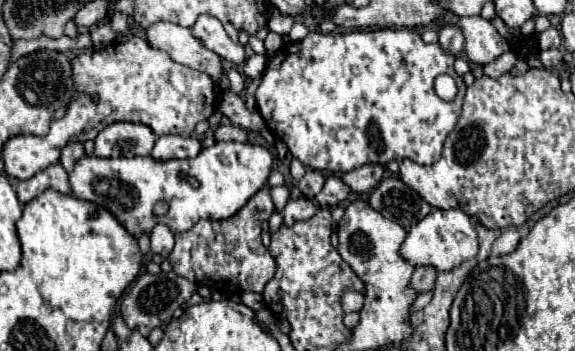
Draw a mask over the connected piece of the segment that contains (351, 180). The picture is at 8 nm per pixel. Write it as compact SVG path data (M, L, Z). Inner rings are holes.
M362 165L358 169L352 169L342 175L342 181L350 187L350 191L358 195L366 195L378 187L378 183L384 177L384 167L380 165Z

